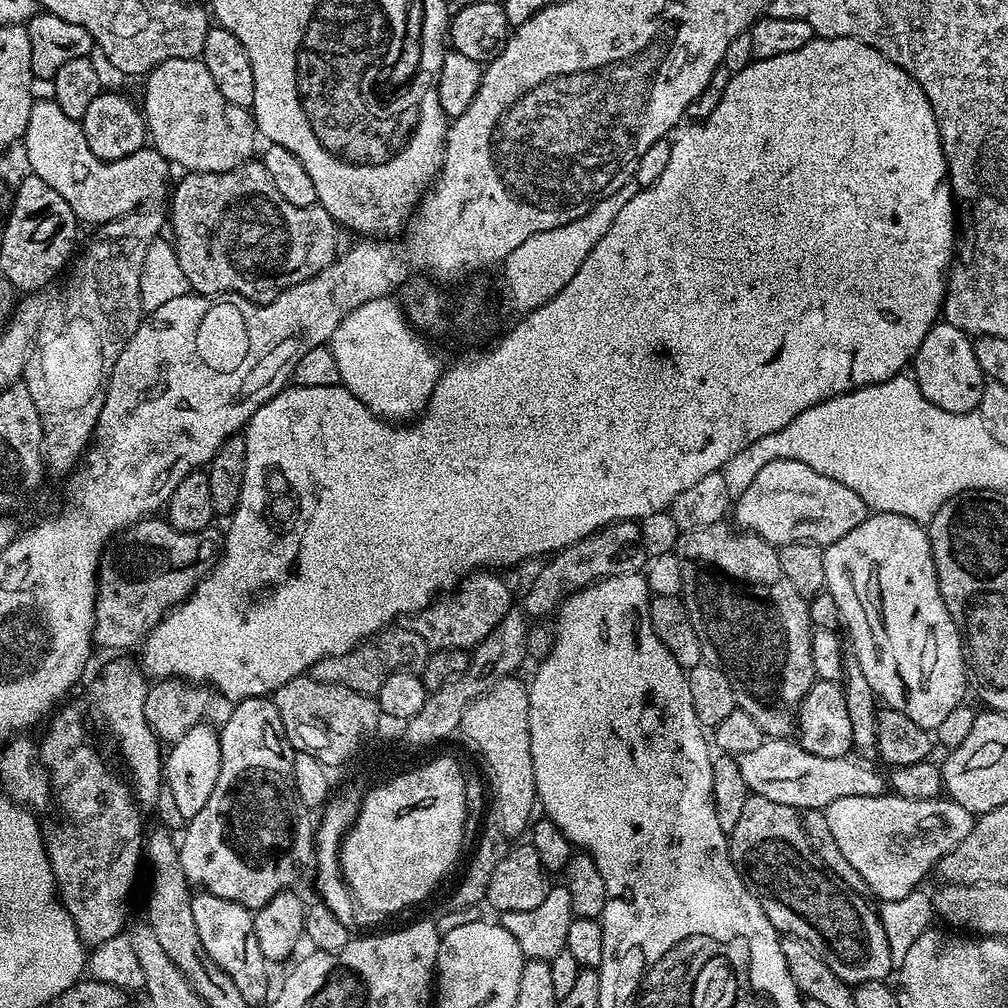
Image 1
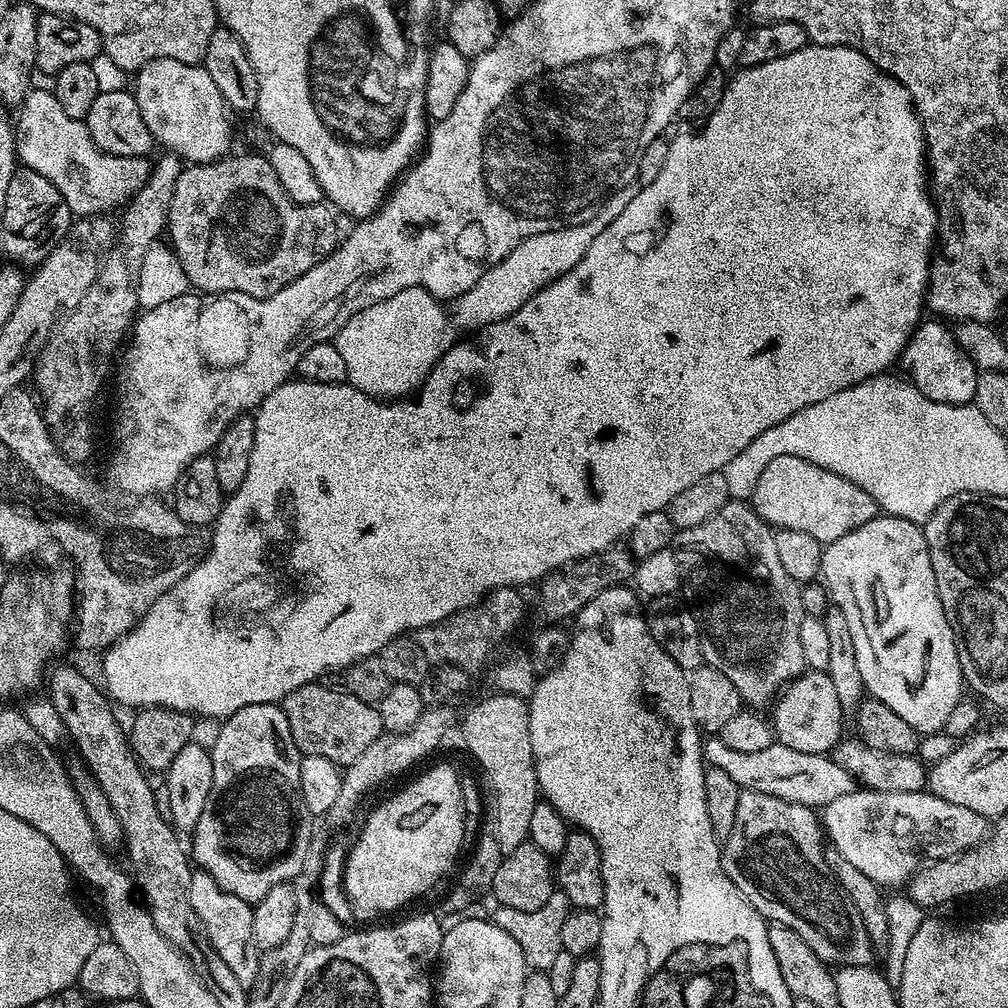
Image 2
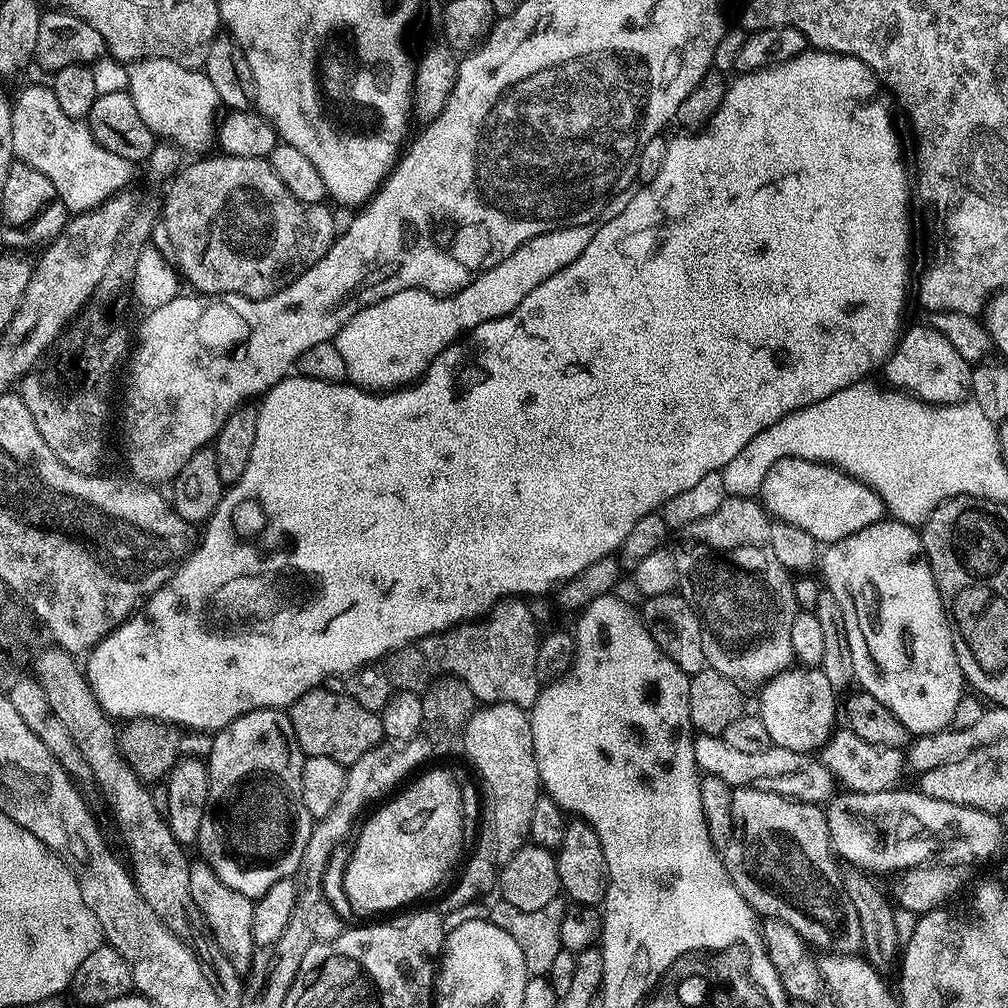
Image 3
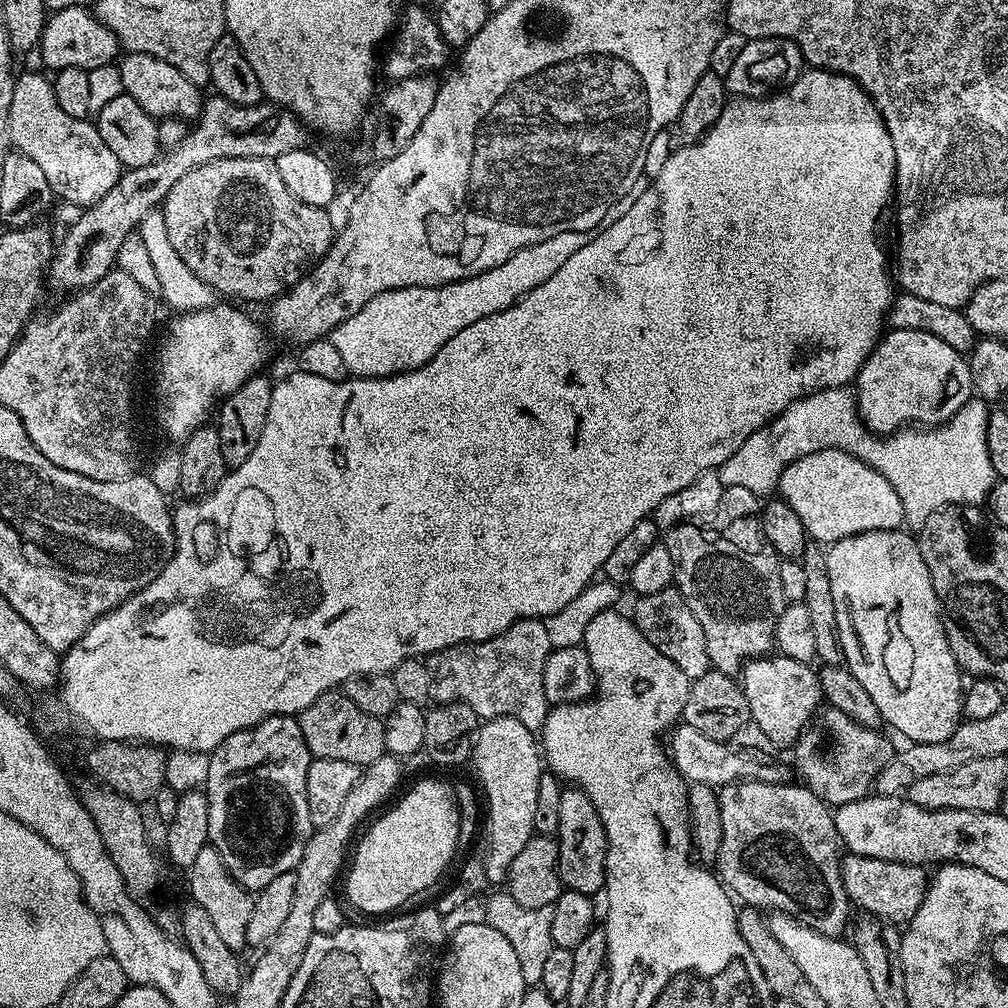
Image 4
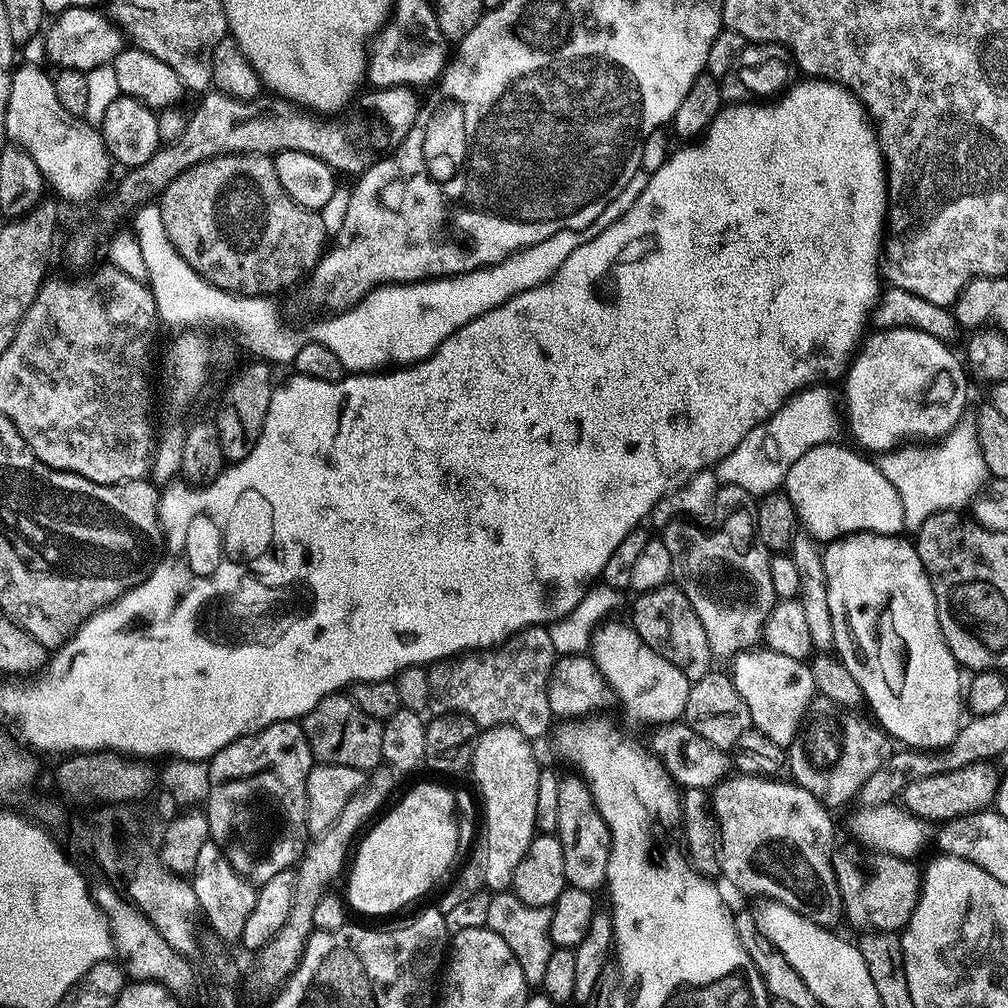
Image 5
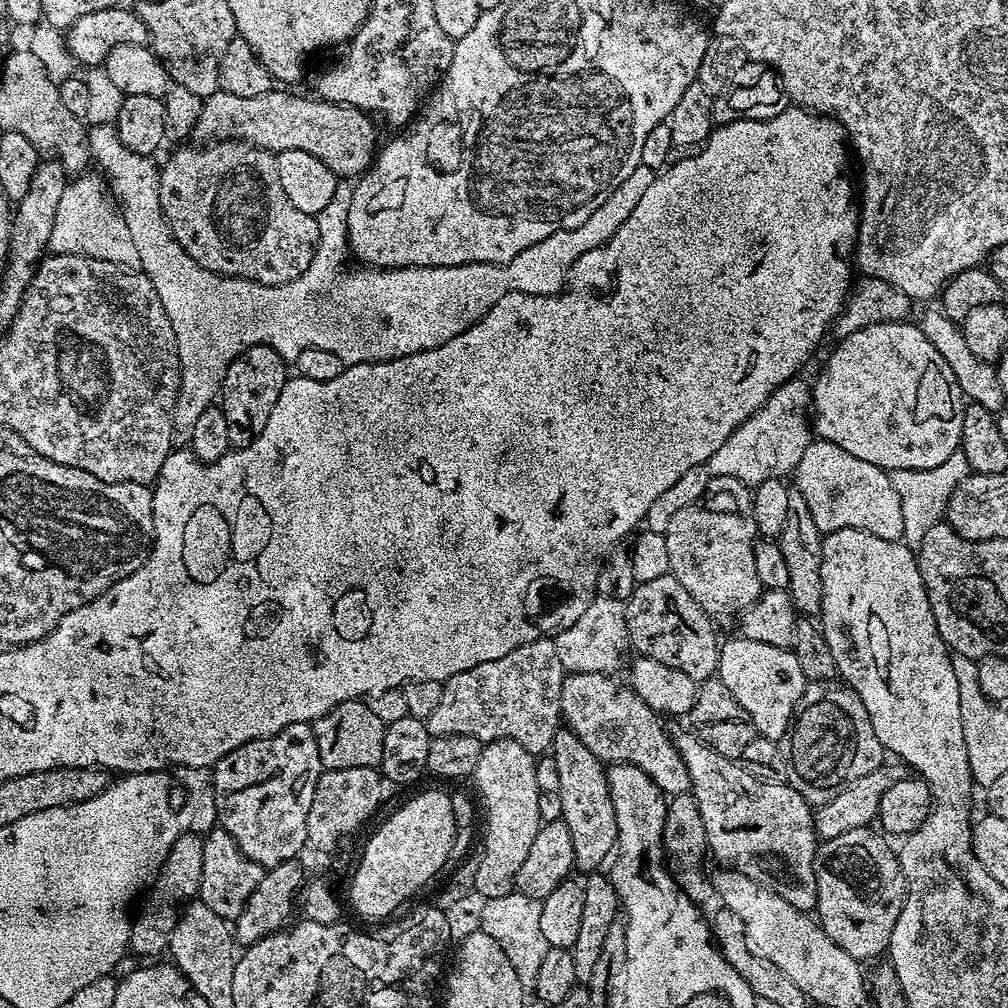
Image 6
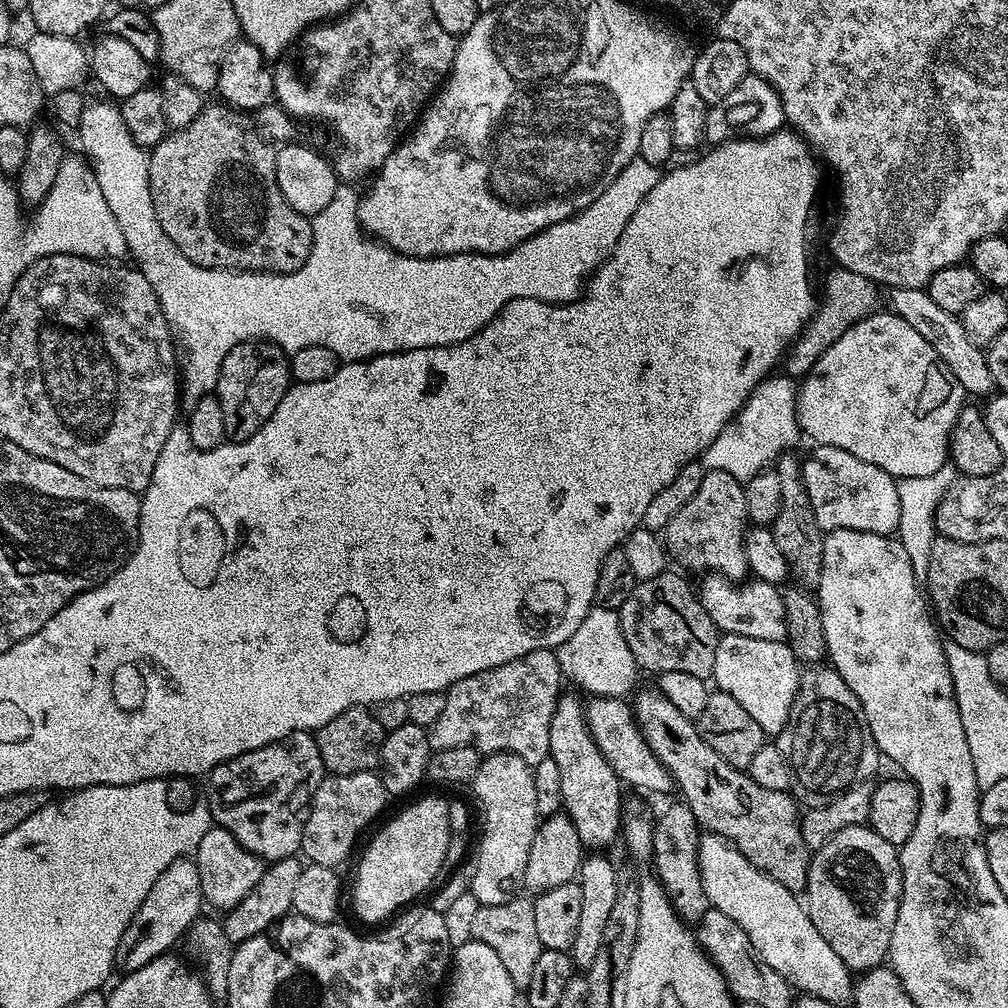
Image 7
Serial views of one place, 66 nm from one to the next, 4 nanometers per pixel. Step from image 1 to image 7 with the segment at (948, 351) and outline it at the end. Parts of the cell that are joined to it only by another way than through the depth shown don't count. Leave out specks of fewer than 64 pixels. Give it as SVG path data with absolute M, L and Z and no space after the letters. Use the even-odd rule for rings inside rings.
M881 310L850 326L850 330L846 330L846 334L842 334L842 338L838 338L838 342L834 342L834 346L830 346L830 350L826 350L822 358L818 358L818 362L808 371L808 375L799 381L796 409L800 415L801 433L807 439L809 436L810 439L816 440L812 442L817 445L829 444L838 450L846 450L846 454L854 454L854 458L862 458L862 462L870 462L886 470L886 474L894 478L926 478L926 474L934 474L934 470L942 470L942 466L949 463L952 431L965 403L966 393L963 386L958 382L958 378L954 378L954 374L950 374L946 362L942 362L942 358L934 354L934 346L930 346L930 342L926 342L926 338L918 334L918 330L902 322L902 318L895 316L892 311Z

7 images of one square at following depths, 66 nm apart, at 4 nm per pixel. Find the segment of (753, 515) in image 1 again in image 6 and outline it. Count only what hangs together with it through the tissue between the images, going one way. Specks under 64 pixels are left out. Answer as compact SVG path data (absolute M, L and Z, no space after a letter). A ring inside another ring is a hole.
M813 439L812 444L806 446L806 454L802 454L802 462L798 462L794 479L795 491L806 498L806 506L810 506L810 514L814 514L820 532L827 534L843 528L857 528L887 540L903 537L902 502L898 502L898 490L894 490L891 475L870 462L862 462L862 458L854 458L854 454L846 454L842 446L834 446L834 442L829 440Z

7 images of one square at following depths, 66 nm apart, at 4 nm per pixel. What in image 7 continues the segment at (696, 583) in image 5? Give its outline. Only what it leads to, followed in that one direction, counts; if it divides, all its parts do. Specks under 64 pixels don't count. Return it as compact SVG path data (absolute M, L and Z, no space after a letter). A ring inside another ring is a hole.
M722 470L705 471L698 494L670 518L662 540L667 551L676 555L681 569L693 568L699 574L715 574L728 582L740 582L749 575L744 545L749 527L744 484Z

